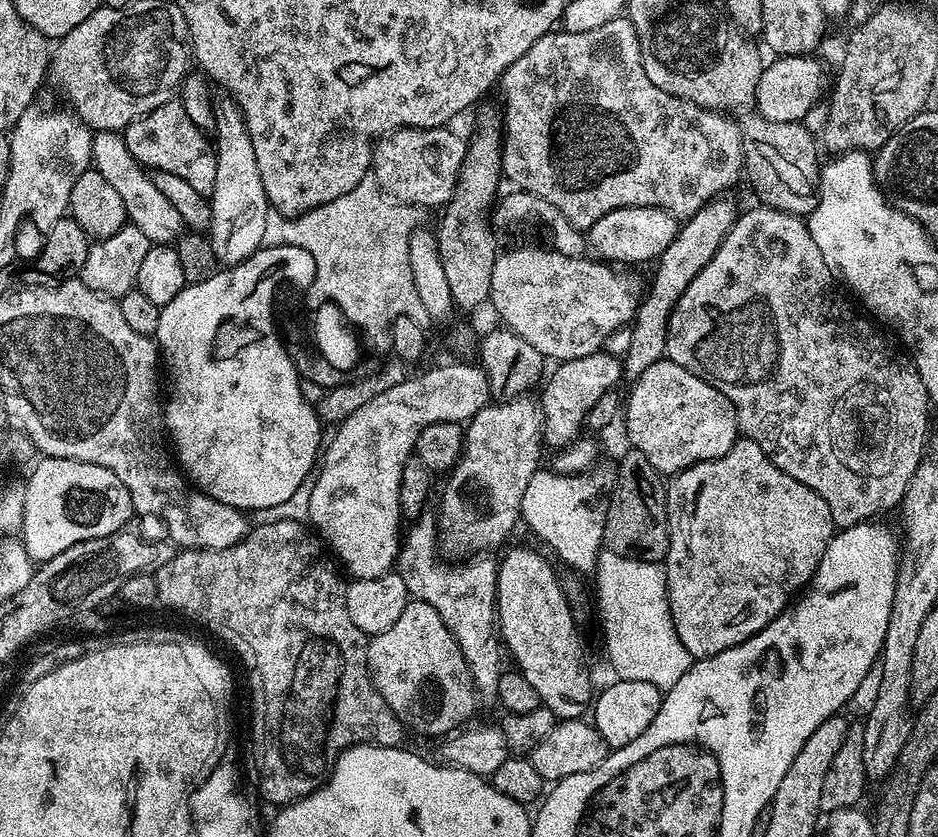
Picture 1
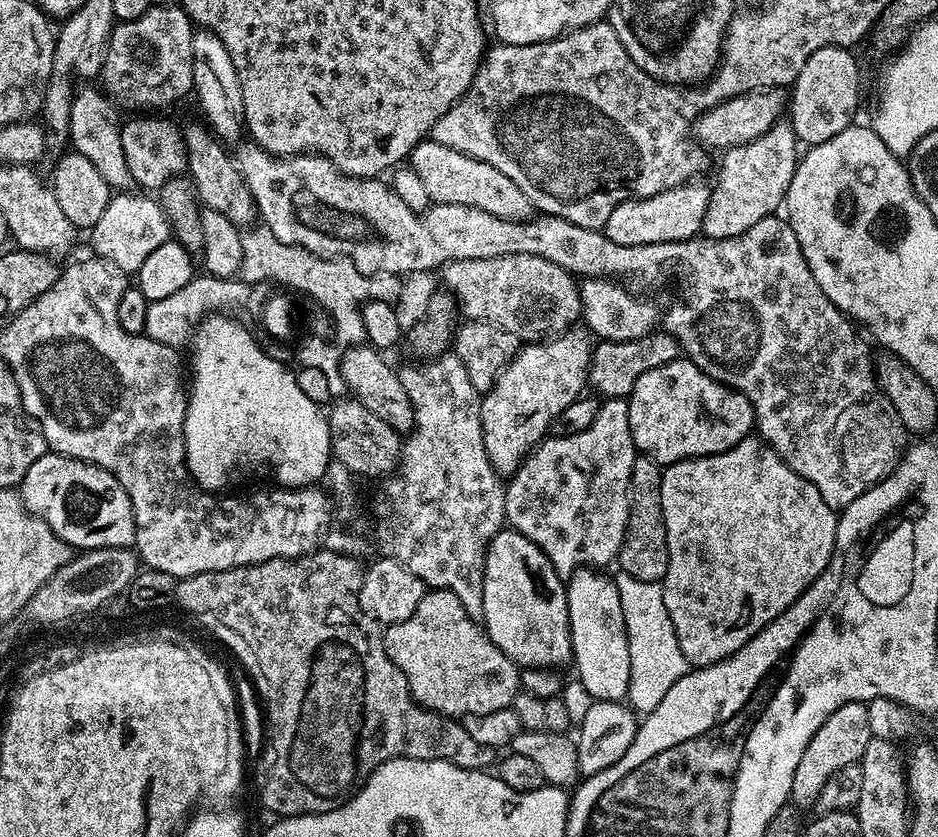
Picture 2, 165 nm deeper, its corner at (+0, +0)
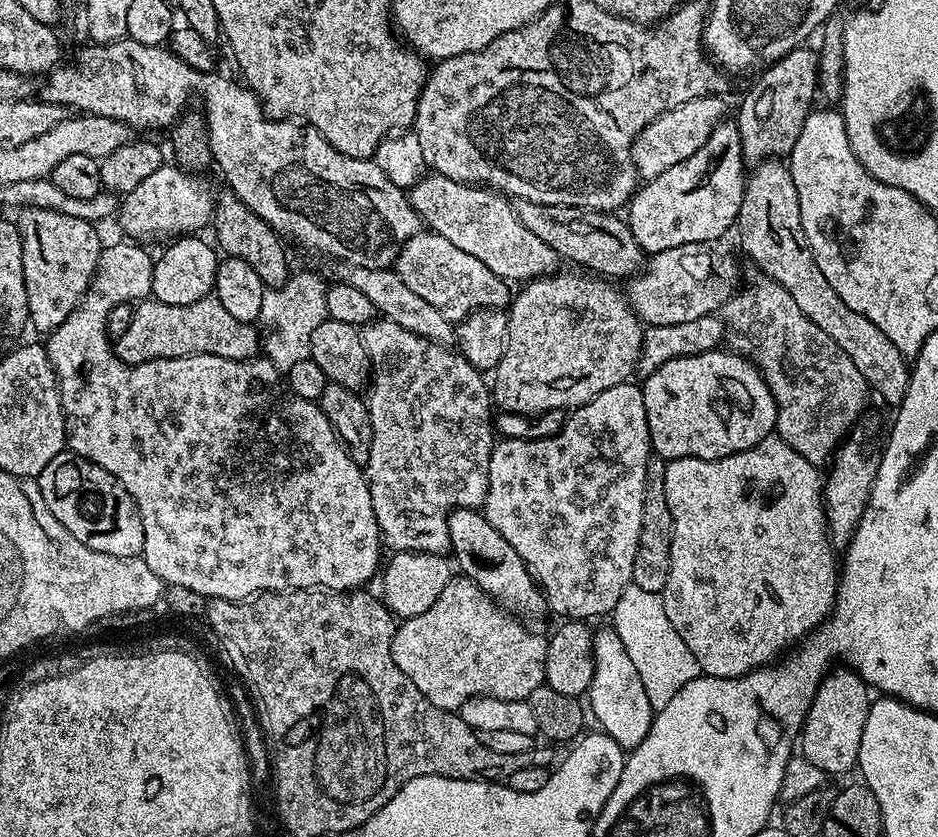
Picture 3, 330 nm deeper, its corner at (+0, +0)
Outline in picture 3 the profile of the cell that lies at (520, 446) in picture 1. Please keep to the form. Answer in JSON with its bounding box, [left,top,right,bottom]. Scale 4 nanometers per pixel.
[490,270,645,416]

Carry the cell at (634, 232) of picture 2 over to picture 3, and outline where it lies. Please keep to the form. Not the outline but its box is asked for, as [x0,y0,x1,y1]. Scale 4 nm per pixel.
[626,122,746,254]

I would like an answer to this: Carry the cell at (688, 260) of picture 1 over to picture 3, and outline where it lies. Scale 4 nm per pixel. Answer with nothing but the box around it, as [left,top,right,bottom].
[734,46,819,162]

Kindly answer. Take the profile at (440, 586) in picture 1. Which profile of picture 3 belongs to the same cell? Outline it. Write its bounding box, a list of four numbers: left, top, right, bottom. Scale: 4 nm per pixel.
[362,318,494,556]

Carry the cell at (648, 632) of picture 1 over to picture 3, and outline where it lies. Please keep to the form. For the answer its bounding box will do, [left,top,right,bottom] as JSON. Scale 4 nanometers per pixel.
[610,584,701,710]

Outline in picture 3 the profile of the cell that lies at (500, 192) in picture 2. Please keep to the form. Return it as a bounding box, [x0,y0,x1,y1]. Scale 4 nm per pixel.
[514,200,646,278]

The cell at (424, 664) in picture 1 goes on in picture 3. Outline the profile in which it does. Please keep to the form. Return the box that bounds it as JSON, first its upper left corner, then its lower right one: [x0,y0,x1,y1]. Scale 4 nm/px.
[392,574,548,710]

